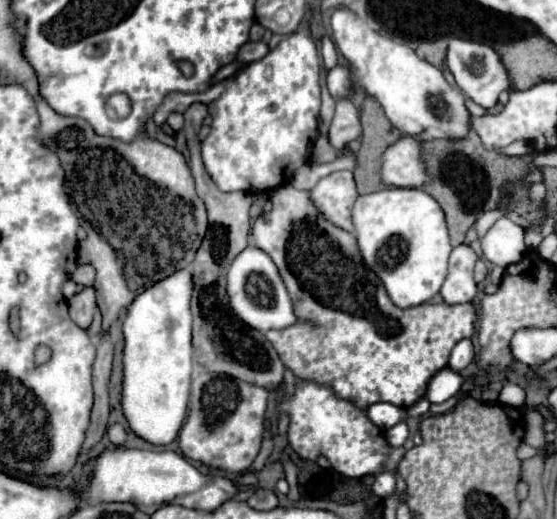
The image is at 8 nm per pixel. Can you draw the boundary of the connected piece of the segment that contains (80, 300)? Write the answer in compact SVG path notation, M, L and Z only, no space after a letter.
M85 287L81 293L77 293L75 297L71 297L69 301L69 315L71 319L81 327L87 329L93 321L93 313L95 313L95 289L93 287Z

